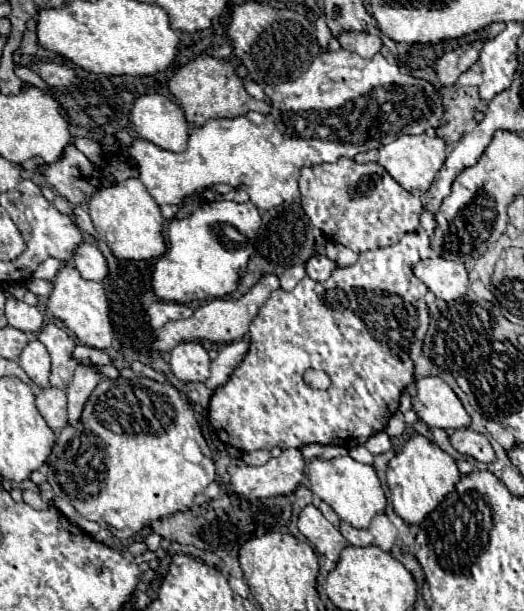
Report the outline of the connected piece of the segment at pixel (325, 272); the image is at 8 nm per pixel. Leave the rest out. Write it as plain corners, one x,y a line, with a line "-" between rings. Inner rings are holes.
315,254
309,262
307,262
307,276
317,280
317,282
323,282
331,276
331,272
337,268
335,260
327,258
327,256
321,256
321,254

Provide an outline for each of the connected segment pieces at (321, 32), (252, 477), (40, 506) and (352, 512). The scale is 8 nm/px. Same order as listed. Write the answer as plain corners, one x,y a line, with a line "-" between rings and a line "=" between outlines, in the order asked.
323,16
315,22
315,30
317,30
317,42
319,42
319,46
325,50
327,44
329,44
329,40
331,40
331,32
329,32
=
287,448
281,452
279,458
271,458
263,466
247,466
247,464
235,464
231,470
231,490
247,500
253,498
271,498
271,496
289,496
297,490
305,476
305,458
299,448
=
23,490
23,500
25,500
29,506
33,506
35,510
45,510
45,508
47,508
47,502
45,502
39,494
35,494
35,492
=
337,456
331,460
315,458
307,466
311,492
325,500
341,520
349,522
355,528
369,528
373,516
383,514
387,508
387,500
381,488
381,482
375,474
375,468
369,464
361,464
351,456

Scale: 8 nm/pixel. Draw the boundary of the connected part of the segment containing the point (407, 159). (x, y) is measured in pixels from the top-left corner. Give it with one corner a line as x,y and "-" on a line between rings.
421,134
421,136
401,136
385,146
379,148
379,160
377,164
381,164
391,178
401,184
407,192
411,194
425,194
435,178
435,174
439,172
439,168
445,162
445,142
443,138
435,136
435,134

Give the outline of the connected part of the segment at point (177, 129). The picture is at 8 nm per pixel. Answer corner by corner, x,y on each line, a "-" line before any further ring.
139,96
131,110
131,122
143,140
171,152
183,152
187,148
189,124
181,106
167,96

